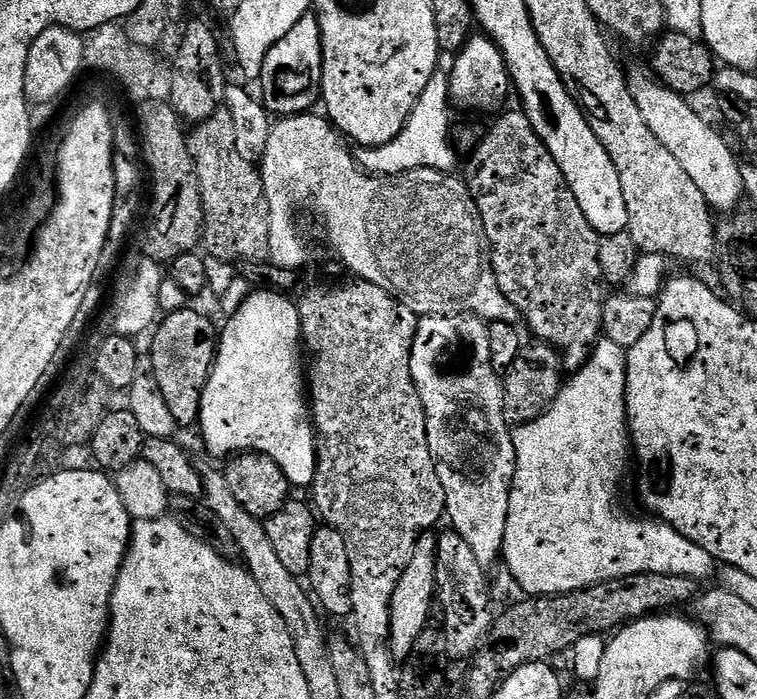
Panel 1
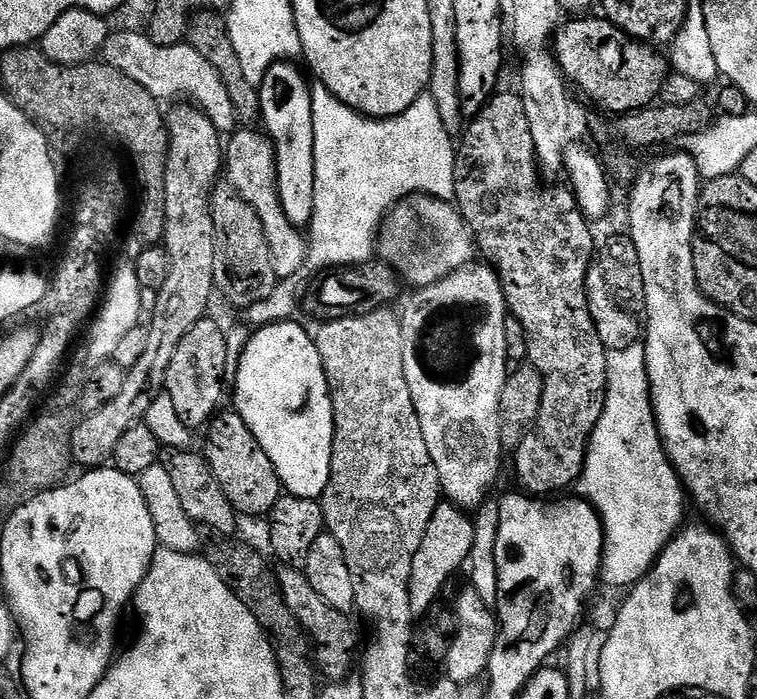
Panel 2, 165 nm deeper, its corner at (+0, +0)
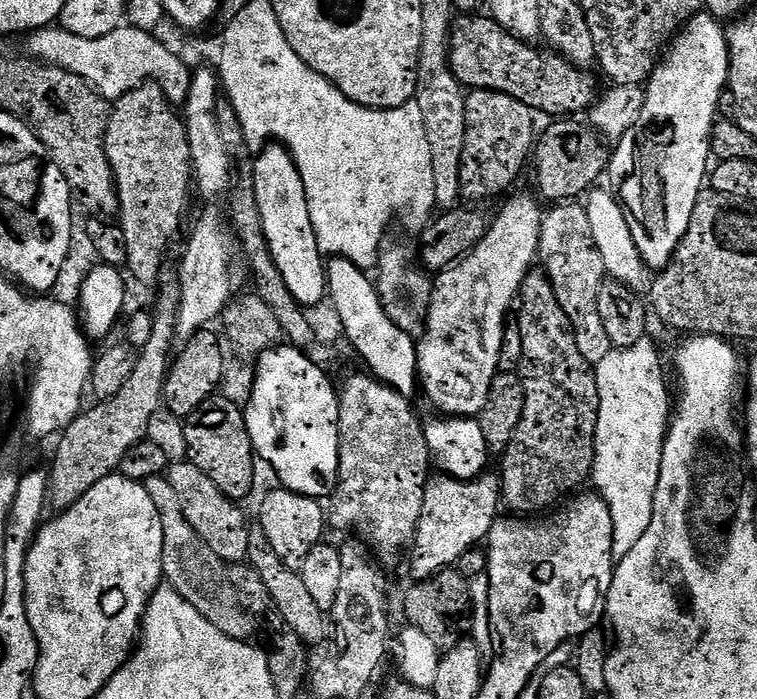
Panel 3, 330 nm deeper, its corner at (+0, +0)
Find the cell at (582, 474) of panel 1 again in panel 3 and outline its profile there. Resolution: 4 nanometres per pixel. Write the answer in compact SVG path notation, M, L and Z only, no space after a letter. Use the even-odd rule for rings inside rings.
M652 338L634 342L634 346L613 348L602 362L594 365L598 382L598 426L596 427L596 457L590 477L596 483L595 491L610 506L610 518L614 522L612 555L617 561L626 558L635 544L646 534L654 514L654 492L658 490L658 478L662 470L662 450L670 423L670 400L664 385L664 368L660 365L660 352Z

